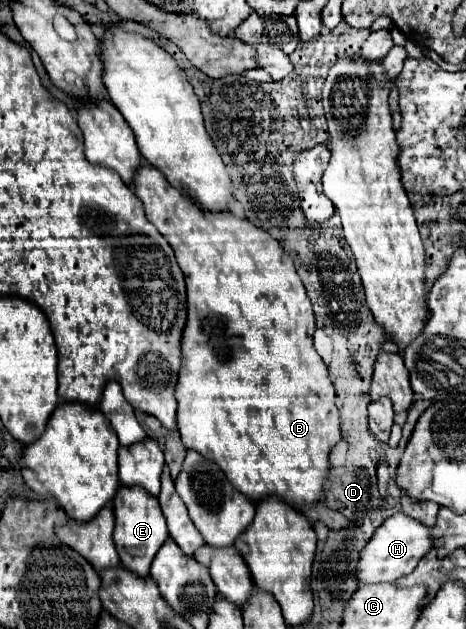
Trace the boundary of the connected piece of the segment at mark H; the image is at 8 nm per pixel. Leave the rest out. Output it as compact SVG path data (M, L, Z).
M393 514L387 518L373 534L369 544L363 548L359 566L357 566L357 578L361 584L373 584L373 582L395 582L397 578L409 574L415 570L417 562L433 548L433 528L417 522L415 518L409 518L407 514Z

